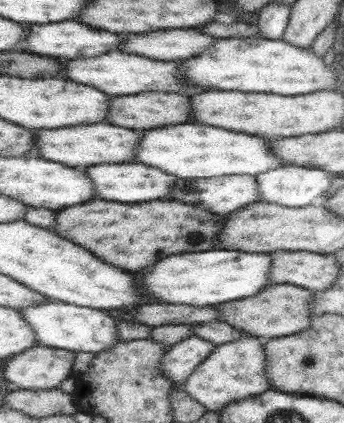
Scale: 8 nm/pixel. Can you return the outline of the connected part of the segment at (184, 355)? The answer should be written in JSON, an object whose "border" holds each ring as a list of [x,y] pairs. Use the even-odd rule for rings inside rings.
{"border":[[[192,335],[167,347],[158,369],[172,384],[182,385],[214,348],[214,343]]]}

